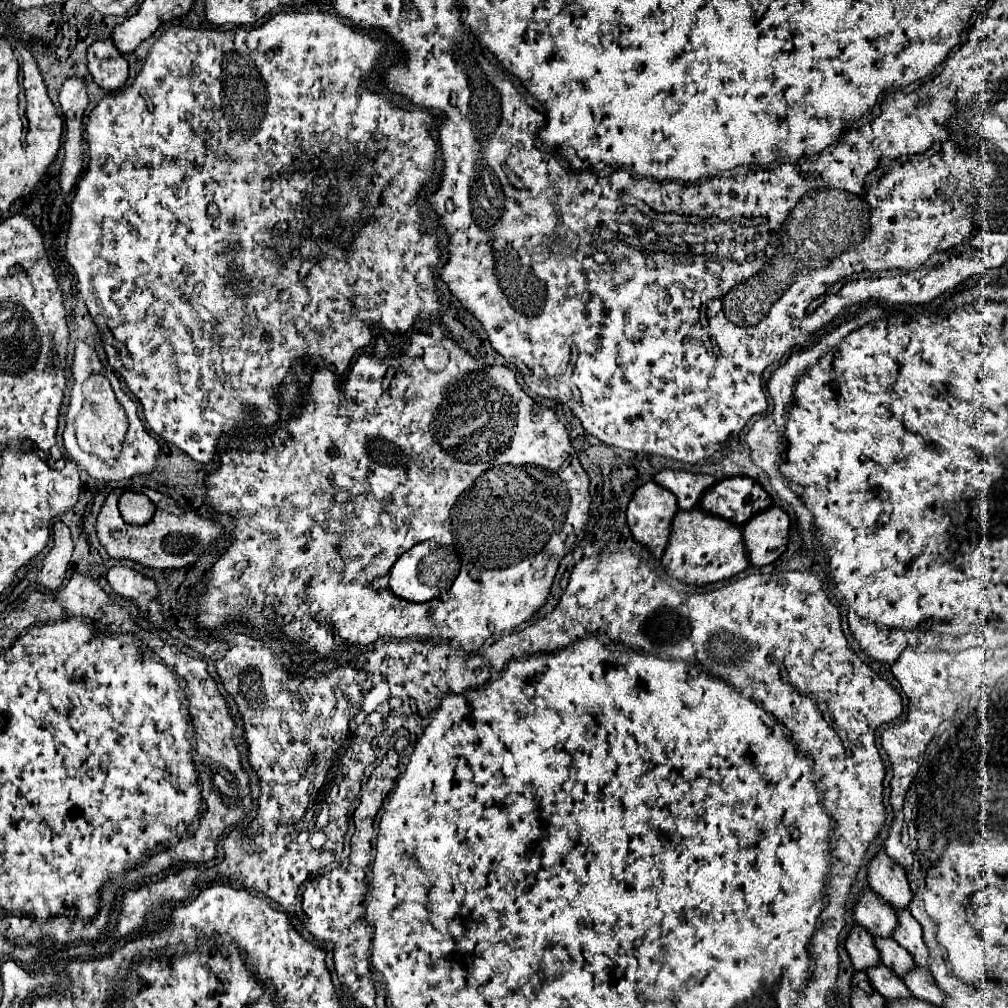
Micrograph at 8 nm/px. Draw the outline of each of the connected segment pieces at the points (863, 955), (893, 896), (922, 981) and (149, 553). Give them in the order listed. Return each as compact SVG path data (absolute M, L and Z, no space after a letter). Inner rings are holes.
M859 924L853 926L845 940L845 950L855 966L855 970L865 970L869 966L879 964L879 952L875 950L873 936Z
M879 850L867 864L867 882L895 910L909 906L911 888L905 878L905 870L883 850Z
M915 966L913 970L909 970L905 976L903 976L903 982L907 984L909 992L921 1000L927 1000L935 1006L943 1006L943 992L939 990L939 986L935 984L929 968L919 968Z
M115 488L109 492L105 498L101 512L97 516L97 538L99 544L107 550L111 558L117 560L133 560L139 562L141 566L155 568L155 570L165 570L165 568L183 568L199 558L199 554L209 548L211 544L217 542L221 536L221 526L213 520L197 516L193 510L181 510L169 496L145 488L149 500L155 504L155 516L151 518L149 524L145 526L131 526L123 522L119 510L117 510L117 498L121 496L121 488Z

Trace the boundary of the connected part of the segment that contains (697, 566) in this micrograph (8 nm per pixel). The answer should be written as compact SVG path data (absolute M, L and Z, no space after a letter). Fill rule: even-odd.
M693 508L687 512L679 510L675 514L661 566L671 578L677 578L683 584L705 586L719 580L729 580L731 576L745 570L749 560L741 530L737 526L727 524L727 520L719 520L719 516L711 516L709 512Z

